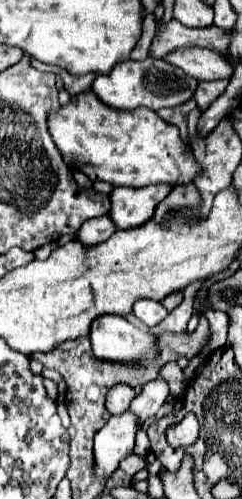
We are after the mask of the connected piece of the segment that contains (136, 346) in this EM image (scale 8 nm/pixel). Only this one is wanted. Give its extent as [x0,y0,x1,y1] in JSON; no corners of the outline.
[90,314,156,364]

